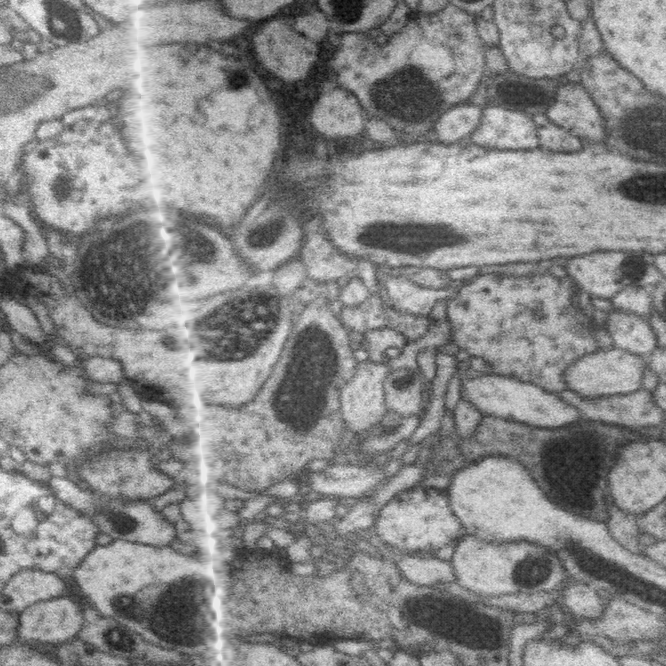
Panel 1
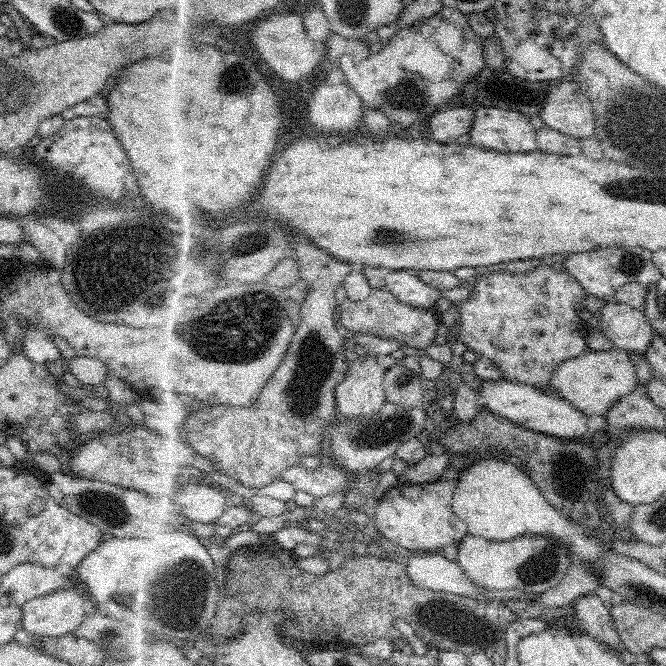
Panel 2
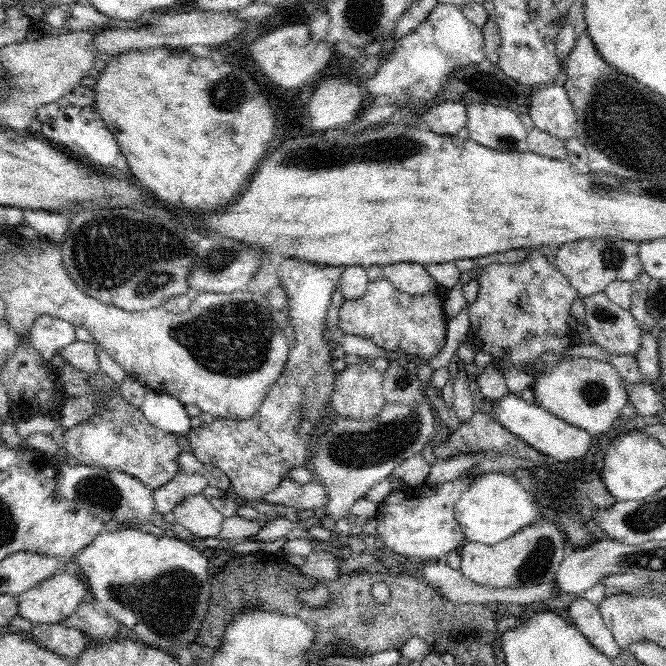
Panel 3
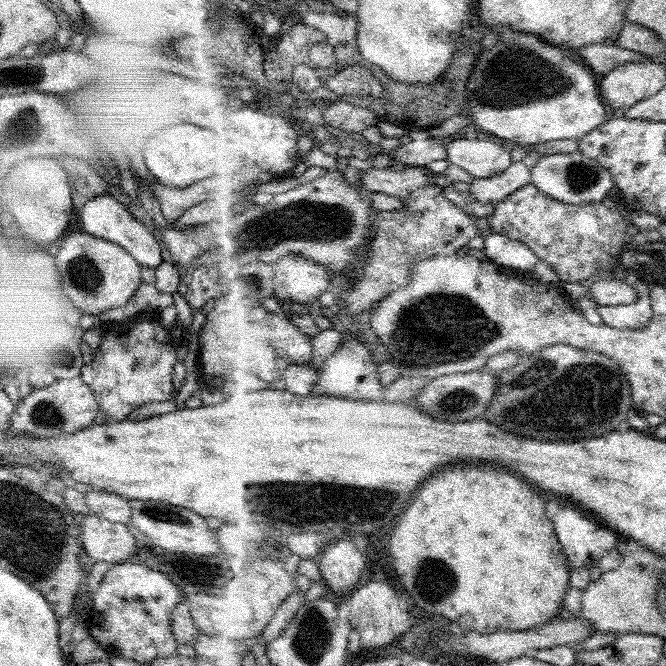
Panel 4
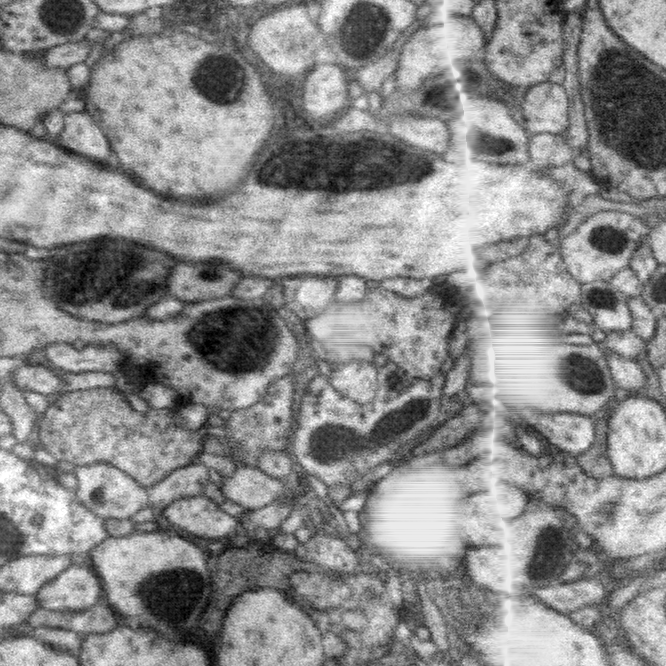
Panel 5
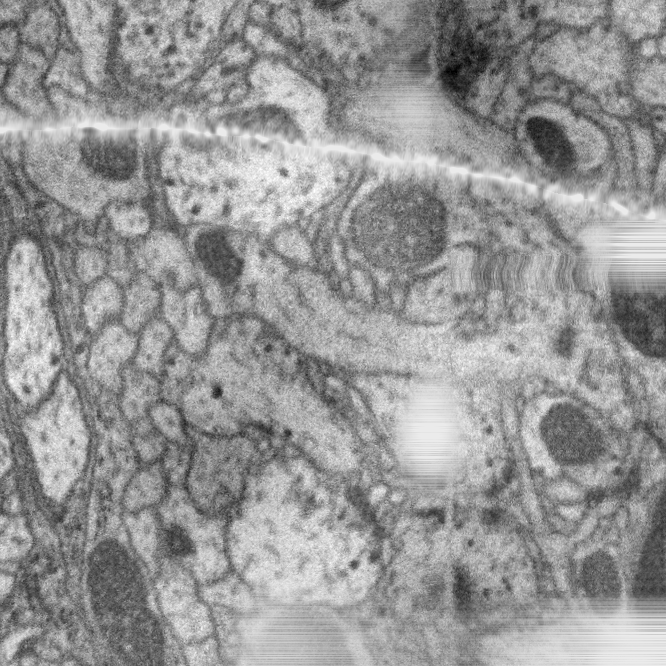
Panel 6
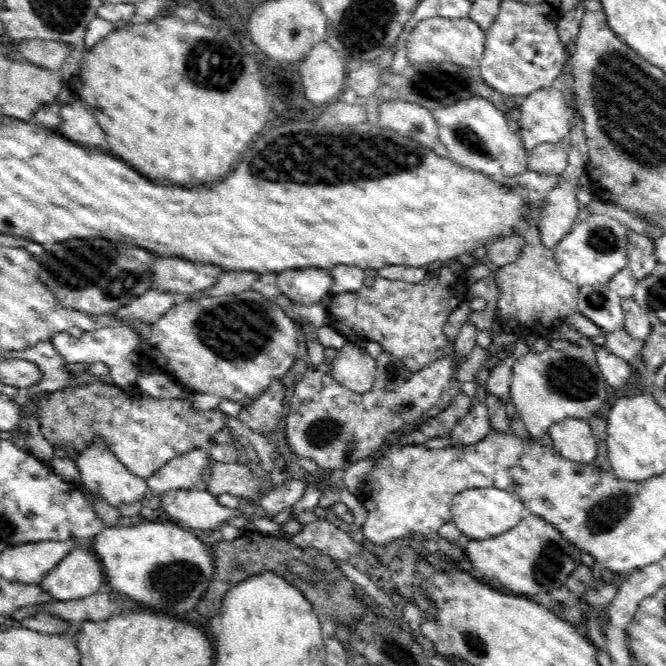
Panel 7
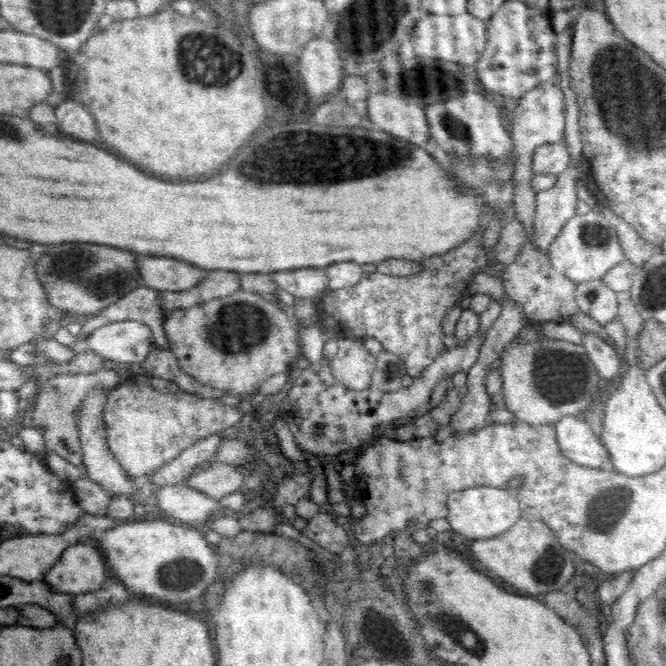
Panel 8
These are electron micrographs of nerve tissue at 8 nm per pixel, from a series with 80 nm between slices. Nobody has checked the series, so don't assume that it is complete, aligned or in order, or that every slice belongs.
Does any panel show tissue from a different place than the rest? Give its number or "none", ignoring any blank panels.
6

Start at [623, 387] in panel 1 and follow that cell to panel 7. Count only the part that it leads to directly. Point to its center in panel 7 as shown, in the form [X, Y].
[550, 386]

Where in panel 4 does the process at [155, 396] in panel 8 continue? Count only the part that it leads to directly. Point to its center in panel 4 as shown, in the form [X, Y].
[576, 240]

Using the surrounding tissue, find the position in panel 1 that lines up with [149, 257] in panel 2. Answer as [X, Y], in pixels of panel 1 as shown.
[153, 258]

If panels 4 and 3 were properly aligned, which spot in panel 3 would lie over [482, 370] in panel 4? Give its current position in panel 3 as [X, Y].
[189, 292]

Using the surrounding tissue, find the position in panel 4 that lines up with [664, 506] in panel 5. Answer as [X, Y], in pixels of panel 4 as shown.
[11, 136]

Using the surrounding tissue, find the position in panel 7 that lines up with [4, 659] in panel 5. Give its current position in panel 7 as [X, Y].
[3, 652]

